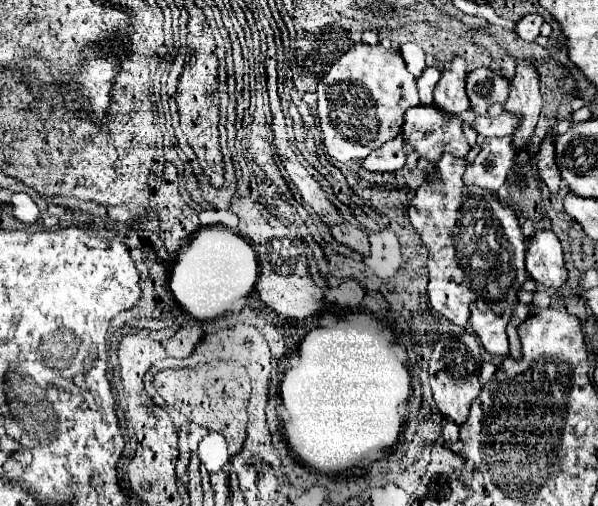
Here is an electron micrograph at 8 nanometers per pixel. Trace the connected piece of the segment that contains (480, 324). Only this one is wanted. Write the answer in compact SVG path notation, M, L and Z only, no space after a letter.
M475 303L469 309L471 309L469 323L477 333L477 337L481 339L483 347L489 353L495 353L501 357L509 355L509 341L507 341L505 327L509 323L511 309L505 309L503 313L495 313L493 309L479 309Z

